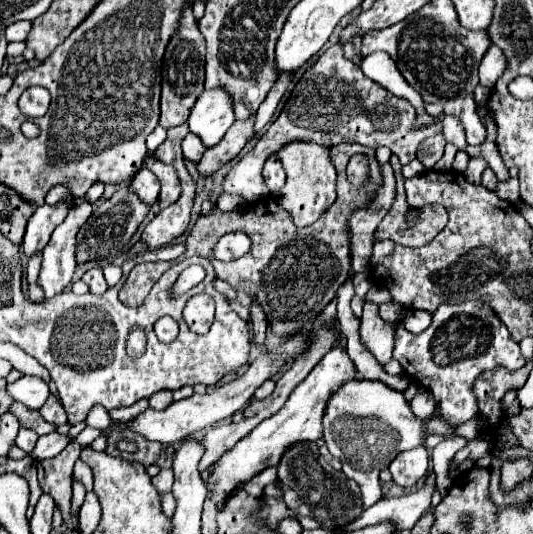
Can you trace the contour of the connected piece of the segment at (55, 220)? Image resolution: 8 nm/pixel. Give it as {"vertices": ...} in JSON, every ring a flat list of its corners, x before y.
{"vertices":[[67,188,67,192,69,192,69,202,59,202,55,206,43,204,29,218,27,232,23,238,23,254,27,256,27,260,31,260,33,254,37,254,37,252,41,252,41,248,45,248,55,226,59,226,65,220,67,212,71,208,71,200,73,200,73,194,69,188]]}

